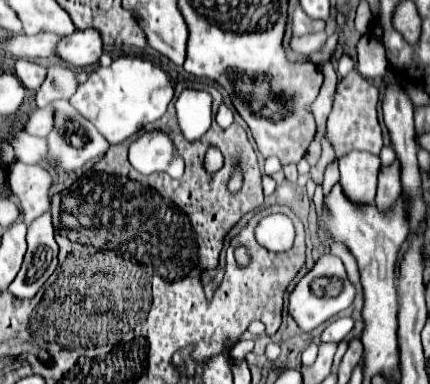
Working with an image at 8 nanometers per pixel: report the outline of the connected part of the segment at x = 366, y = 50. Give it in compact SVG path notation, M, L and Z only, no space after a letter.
M363 36L357 44L357 72L365 76L367 80L381 78L387 72L387 58L385 50L377 40L369 40L369 36Z

